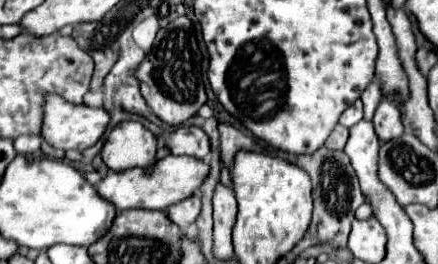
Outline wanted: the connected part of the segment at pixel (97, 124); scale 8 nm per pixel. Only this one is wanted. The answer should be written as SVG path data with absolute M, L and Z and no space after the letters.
M48 94L46 96L46 104L44 104L44 124L42 124L42 138L48 140L54 148L60 150L86 150L90 146L94 146L106 132L110 124L110 114L108 110L100 108L92 108L86 104L72 104L66 102L64 98L56 96L56 94Z

